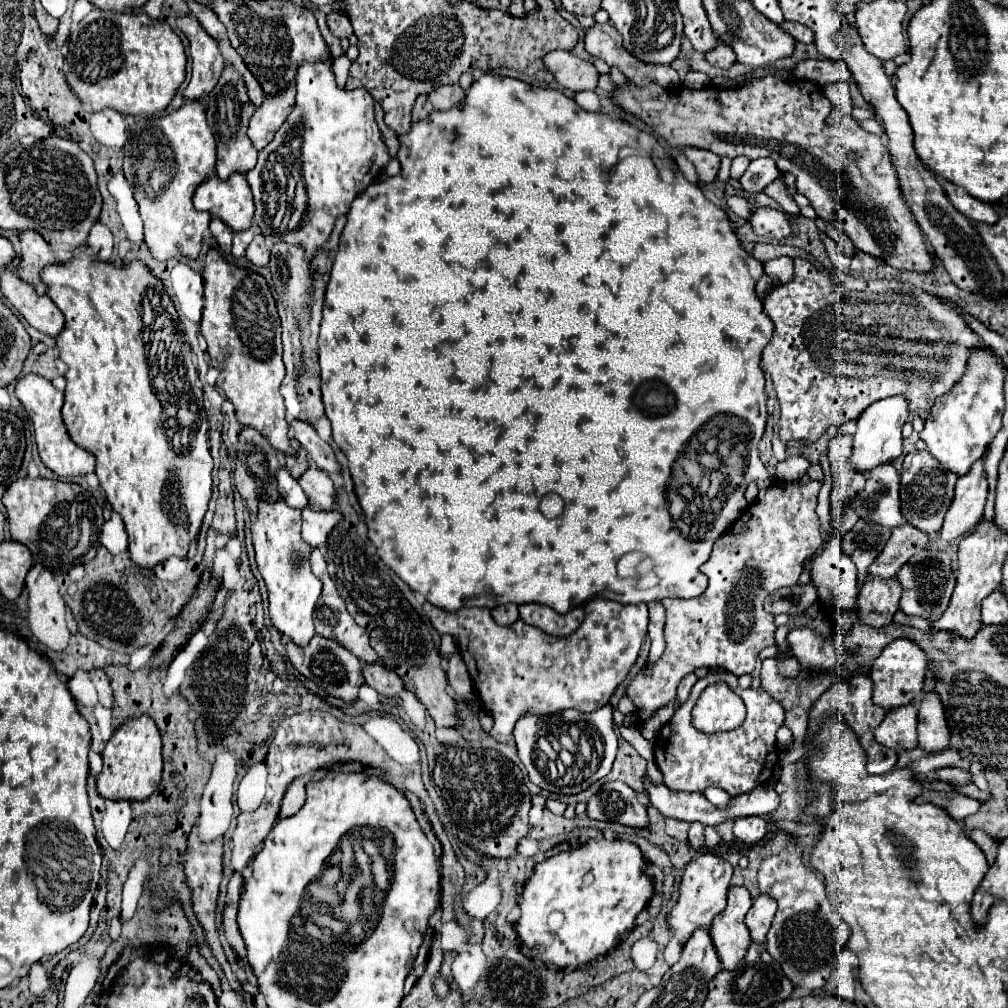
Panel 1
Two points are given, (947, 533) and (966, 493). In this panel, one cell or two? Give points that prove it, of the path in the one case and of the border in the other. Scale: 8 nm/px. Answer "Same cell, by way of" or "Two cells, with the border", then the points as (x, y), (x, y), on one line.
Same cell, by way of (959, 513)

